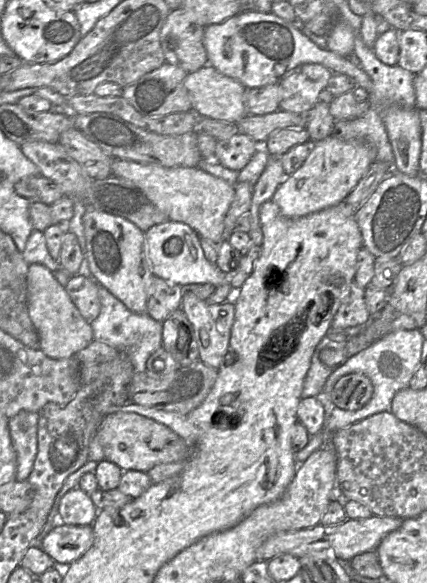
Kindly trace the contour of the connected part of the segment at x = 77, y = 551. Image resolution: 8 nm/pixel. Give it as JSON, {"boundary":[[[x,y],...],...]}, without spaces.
{"boundary":[[[60,524],[44,538],[41,548],[59,566],[69,566],[91,548],[93,541],[92,525]]]}

